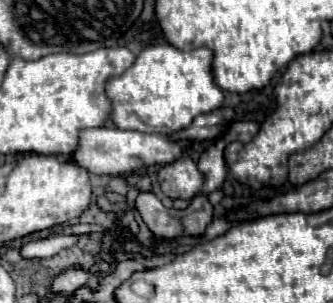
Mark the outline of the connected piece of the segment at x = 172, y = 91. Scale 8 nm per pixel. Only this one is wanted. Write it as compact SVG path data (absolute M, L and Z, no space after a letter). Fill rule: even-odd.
M169 43L145 47L123 75L107 79L105 93L111 101L109 119L117 129L163 135L191 125L197 115L209 113L223 103L223 91L213 83L211 61L213 51L205 47L191 51L181 51Z

